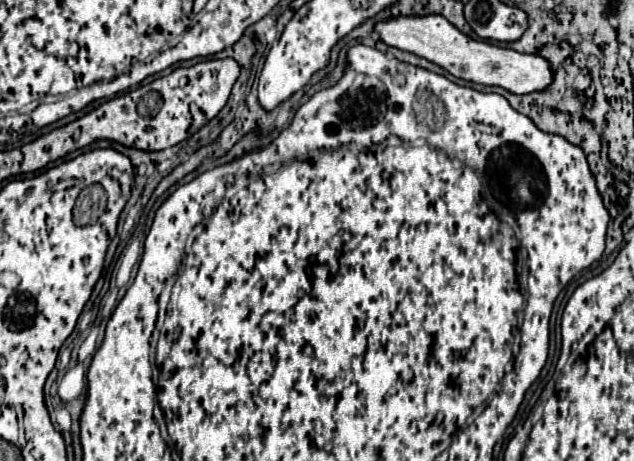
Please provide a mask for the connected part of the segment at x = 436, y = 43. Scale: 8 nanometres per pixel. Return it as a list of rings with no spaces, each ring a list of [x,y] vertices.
[[[438,15],[396,17],[394,21],[378,23],[376,33],[382,37],[382,41],[386,45],[416,53],[418,57],[424,57],[424,59],[444,67],[454,77],[474,81],[474,83],[484,83],[484,85],[500,85],[518,95],[546,89],[546,85],[550,85],[550,77],[554,75],[548,61],[542,59],[540,55],[516,53],[516,51],[500,47],[500,45],[474,41],[474,39],[466,37],[464,33],[458,33],[458,29],[454,29],[454,25],[450,25],[444,17],[438,17]]]

